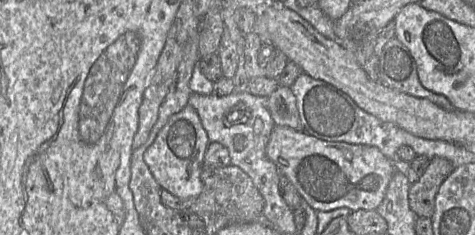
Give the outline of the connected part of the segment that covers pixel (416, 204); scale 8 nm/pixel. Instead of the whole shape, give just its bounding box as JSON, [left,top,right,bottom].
[409,157,454,218]

